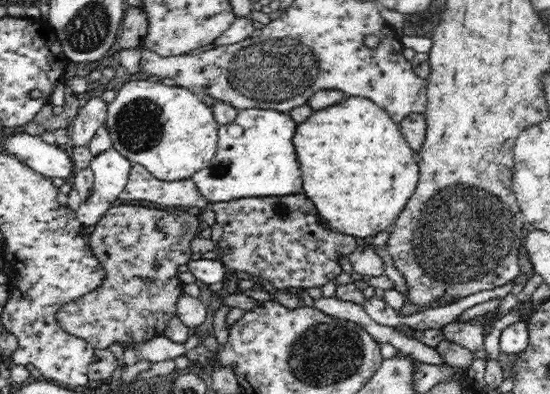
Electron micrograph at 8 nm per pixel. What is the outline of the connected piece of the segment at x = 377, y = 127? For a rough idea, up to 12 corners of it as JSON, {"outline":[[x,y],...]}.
{"outline":[[364,97],[312,113],[293,141],[322,219],[390,229],[418,159]]}

